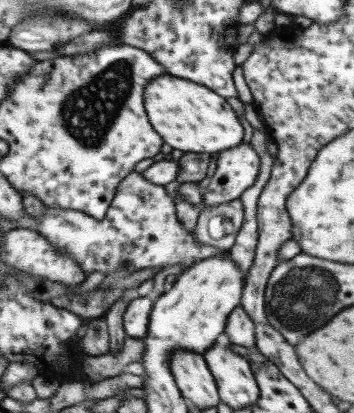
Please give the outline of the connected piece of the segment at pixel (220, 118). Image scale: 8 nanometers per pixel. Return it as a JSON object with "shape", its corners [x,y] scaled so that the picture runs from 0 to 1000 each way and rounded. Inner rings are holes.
{"shape":[[[452,182],[407,211],[407,264],[429,312],[458,332],[469,351],[508,366],[610,370],[684,344],[684,305],[661,283],[638,245],[582,211],[503,191],[486,182]]]}

